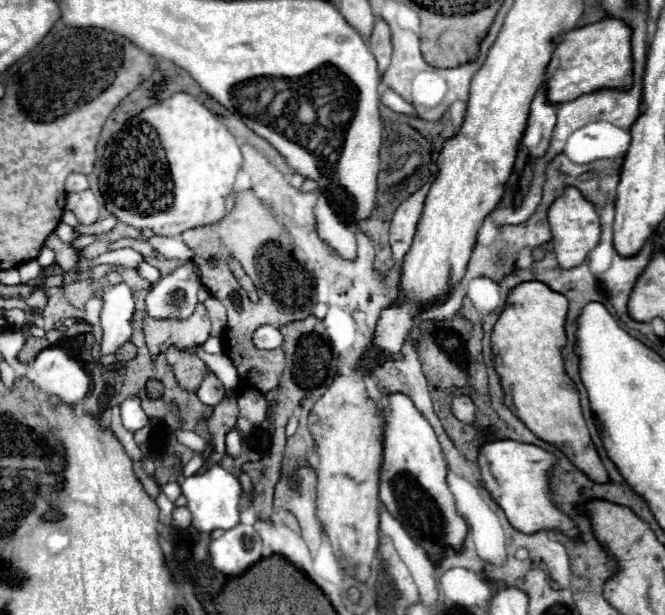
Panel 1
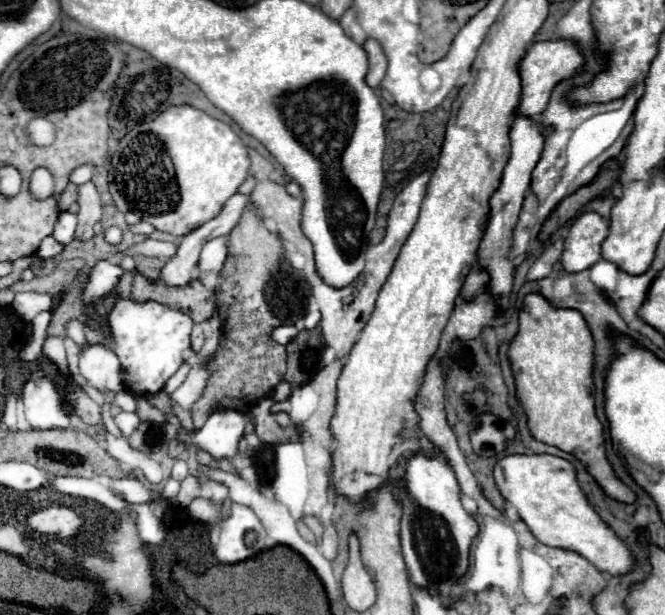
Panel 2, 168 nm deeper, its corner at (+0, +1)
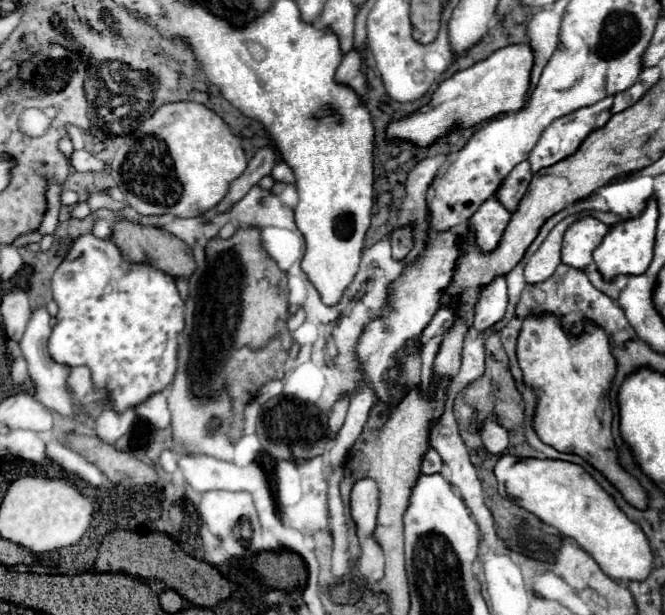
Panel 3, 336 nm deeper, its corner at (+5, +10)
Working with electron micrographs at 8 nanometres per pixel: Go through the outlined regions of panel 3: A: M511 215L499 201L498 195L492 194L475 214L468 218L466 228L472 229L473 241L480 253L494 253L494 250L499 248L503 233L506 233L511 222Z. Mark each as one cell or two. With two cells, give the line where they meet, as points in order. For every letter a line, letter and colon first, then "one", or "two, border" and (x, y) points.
A: one

